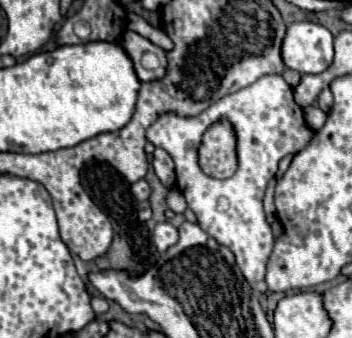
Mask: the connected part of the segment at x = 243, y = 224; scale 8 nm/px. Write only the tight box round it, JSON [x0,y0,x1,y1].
[146,75,314,283]

